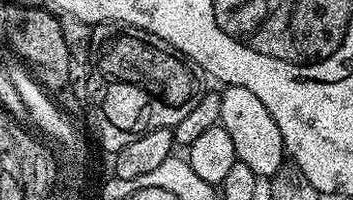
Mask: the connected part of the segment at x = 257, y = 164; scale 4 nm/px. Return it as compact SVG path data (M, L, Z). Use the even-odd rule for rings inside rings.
M227 84L221 89L218 123L232 137L236 158L246 163L259 178L276 175L287 163L286 147L280 138L280 126L276 126L276 118L272 118L272 114L268 114L268 106L264 106L256 94L244 90L244 86Z

